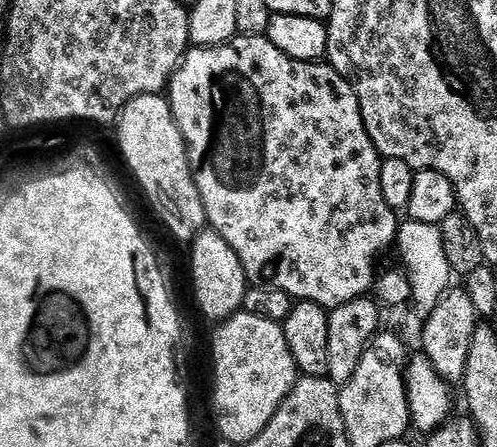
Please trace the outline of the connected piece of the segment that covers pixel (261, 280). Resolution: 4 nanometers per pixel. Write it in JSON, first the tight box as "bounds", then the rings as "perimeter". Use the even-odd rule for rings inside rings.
{"bounds":[169,34,400,309],"perimeter":[[[236,34],[235,38],[232,39],[231,42],[223,43],[219,47],[195,47],[194,49],[188,50],[187,54],[183,57],[183,62],[176,67],[174,75],[171,76],[171,82],[169,84],[169,100],[173,117],[175,118],[175,124],[179,127],[183,134],[183,142],[186,144],[187,162],[190,163],[193,168],[195,185],[199,190],[201,205],[205,207],[205,213],[207,214],[207,221],[210,230],[215,231],[221,237],[225,237],[225,241],[229,245],[229,249],[233,249],[233,253],[237,253],[237,257],[241,261],[241,265],[247,274],[248,284],[281,289],[285,293],[289,293],[292,300],[302,301],[305,303],[316,303],[317,305],[321,305],[328,309],[340,307],[354,299],[362,299],[372,290],[373,284],[377,278],[377,270],[375,271],[375,258],[377,258],[378,255],[390,245],[390,243],[392,246],[392,244],[396,242],[399,234],[400,220],[397,218],[396,211],[385,201],[385,197],[381,197],[381,169],[379,168],[381,156],[375,147],[375,143],[370,141],[370,137],[366,133],[365,125],[362,121],[361,109],[358,105],[357,94],[354,92],[354,89],[351,88],[349,80],[342,79],[342,77],[335,72],[334,67],[328,65],[326,62],[316,61],[313,63],[306,63],[305,61],[297,61],[293,57],[289,57],[285,53],[281,53],[281,49],[277,49],[277,45],[270,43],[266,35]]]}

